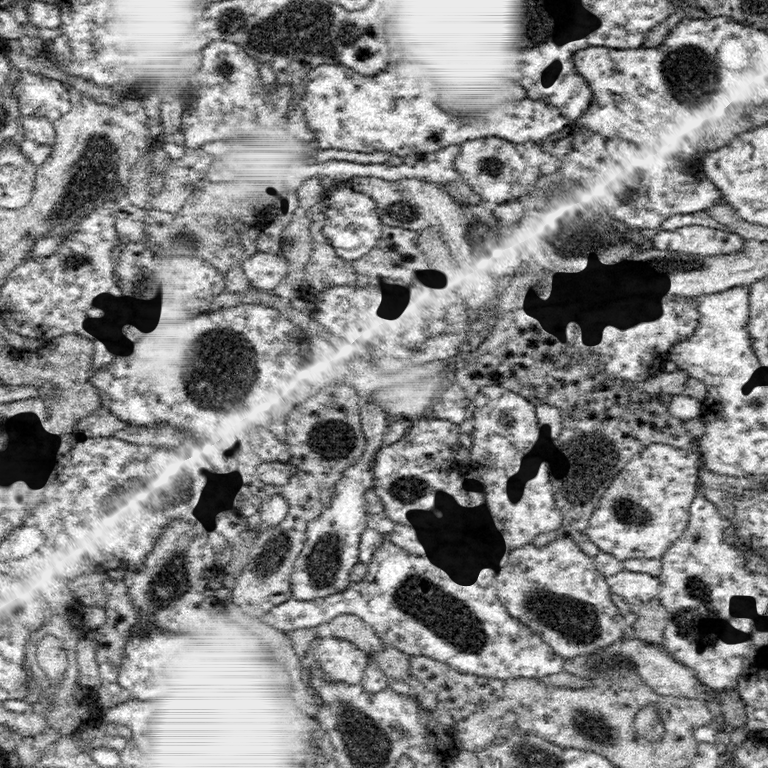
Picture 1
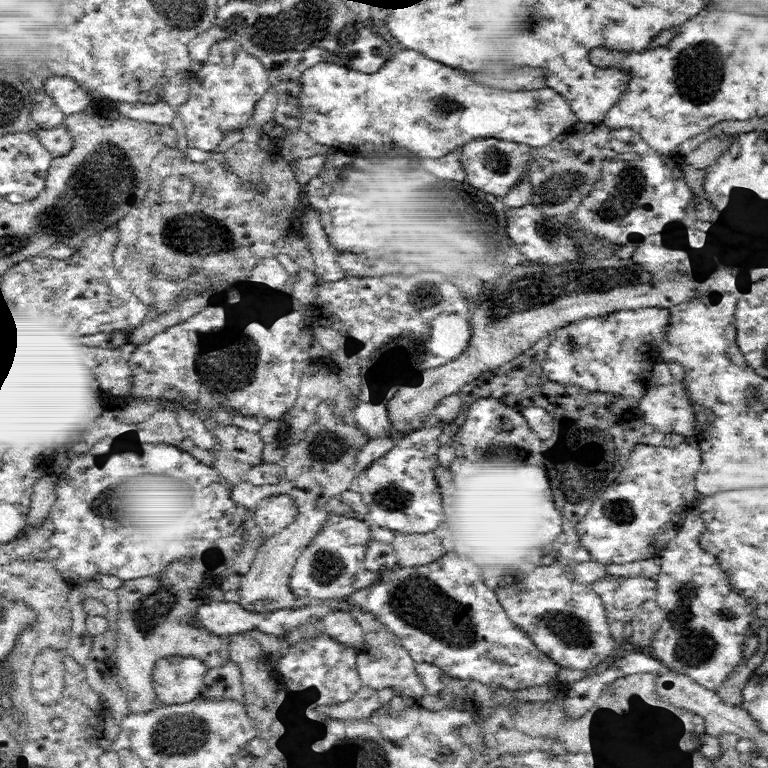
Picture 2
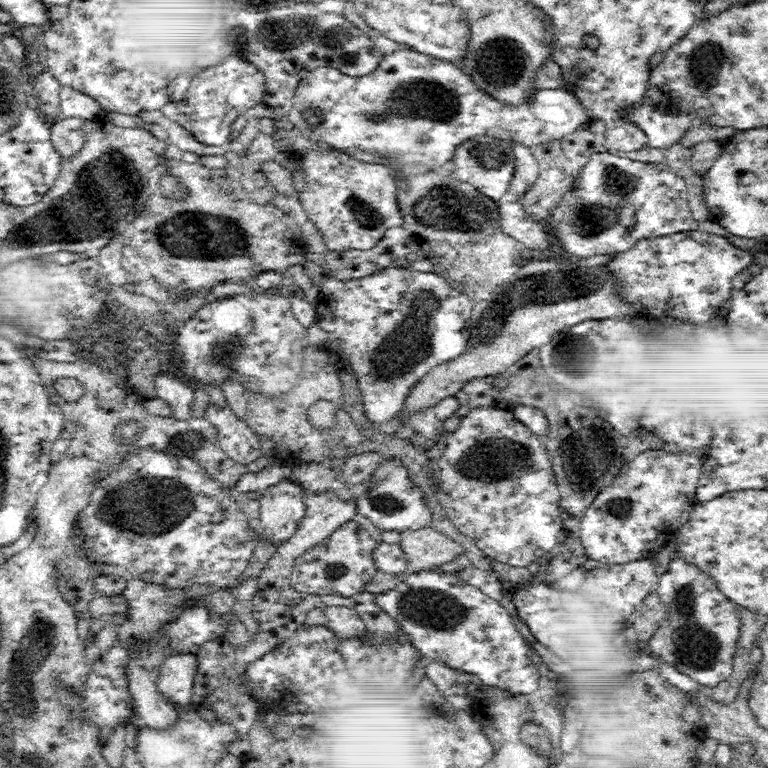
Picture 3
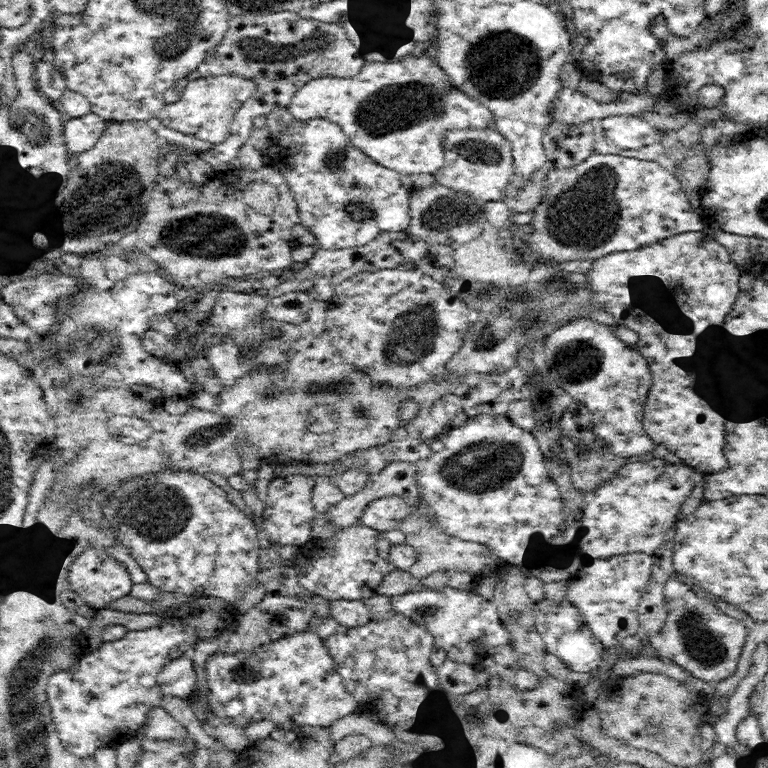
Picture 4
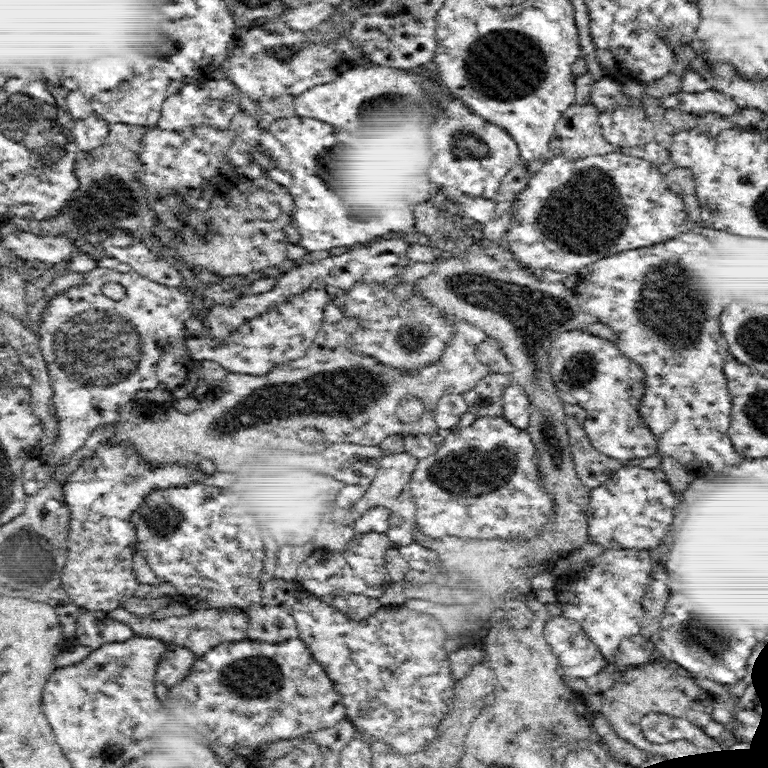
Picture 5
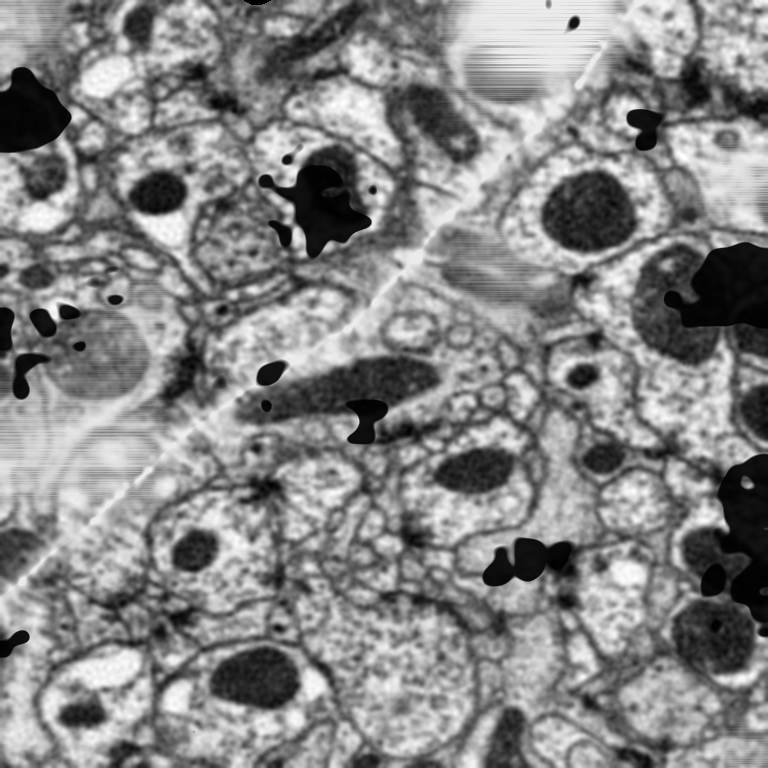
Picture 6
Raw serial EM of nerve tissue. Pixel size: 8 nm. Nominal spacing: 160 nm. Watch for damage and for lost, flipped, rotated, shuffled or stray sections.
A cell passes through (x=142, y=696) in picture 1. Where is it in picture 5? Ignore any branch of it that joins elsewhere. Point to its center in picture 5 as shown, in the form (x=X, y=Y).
(x=176, y=665)

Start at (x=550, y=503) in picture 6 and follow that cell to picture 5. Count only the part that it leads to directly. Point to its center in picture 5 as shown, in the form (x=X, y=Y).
(x=520, y=310)

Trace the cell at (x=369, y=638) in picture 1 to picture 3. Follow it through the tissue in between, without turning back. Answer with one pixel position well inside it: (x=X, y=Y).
(x=344, y=622)

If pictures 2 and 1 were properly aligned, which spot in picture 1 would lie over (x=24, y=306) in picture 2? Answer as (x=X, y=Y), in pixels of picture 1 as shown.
(x=18, y=310)

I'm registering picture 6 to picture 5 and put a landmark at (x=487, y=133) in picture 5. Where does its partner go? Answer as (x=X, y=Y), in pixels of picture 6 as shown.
(x=483, y=139)

